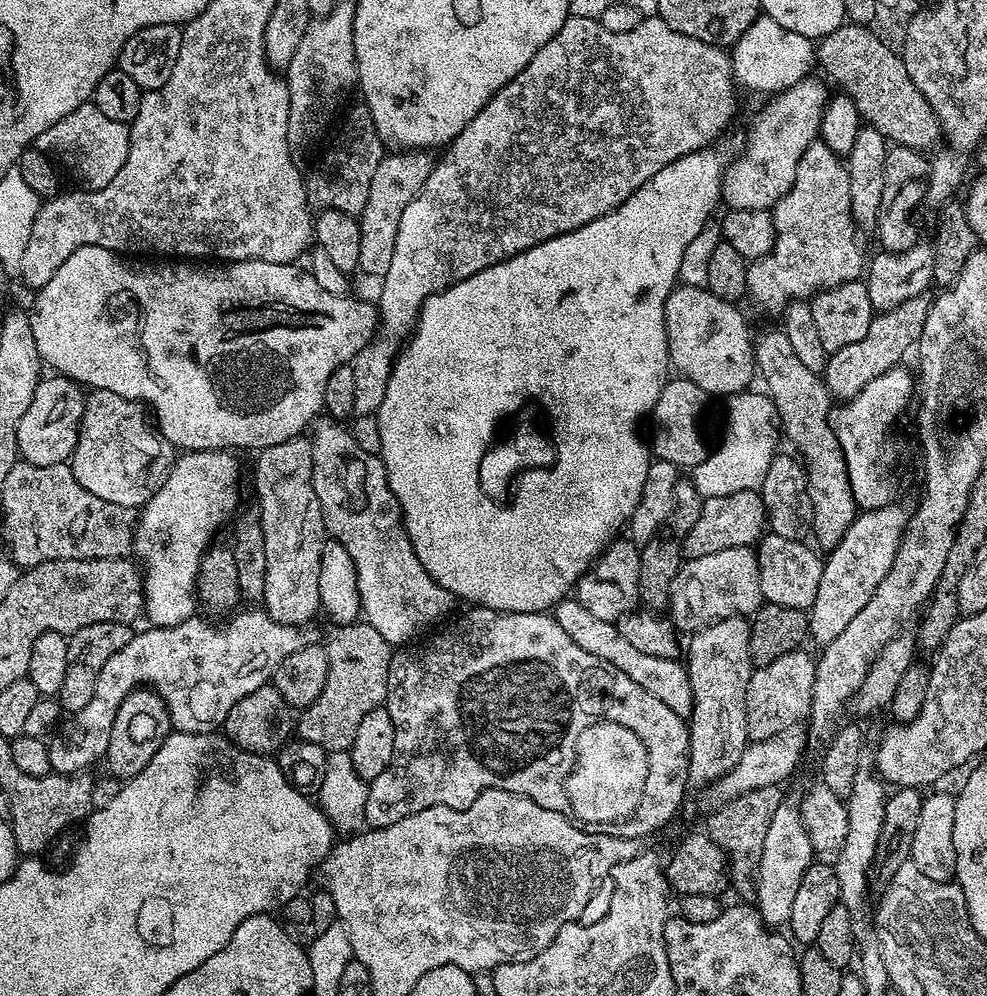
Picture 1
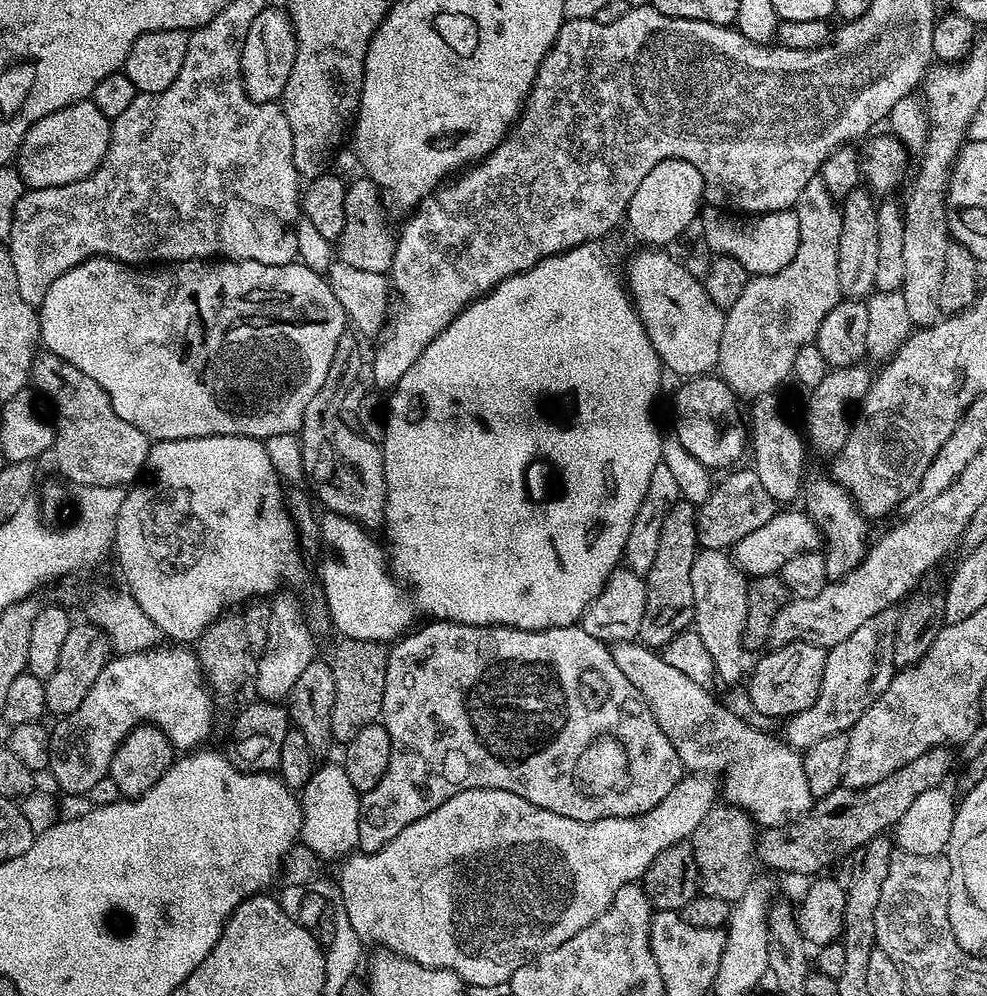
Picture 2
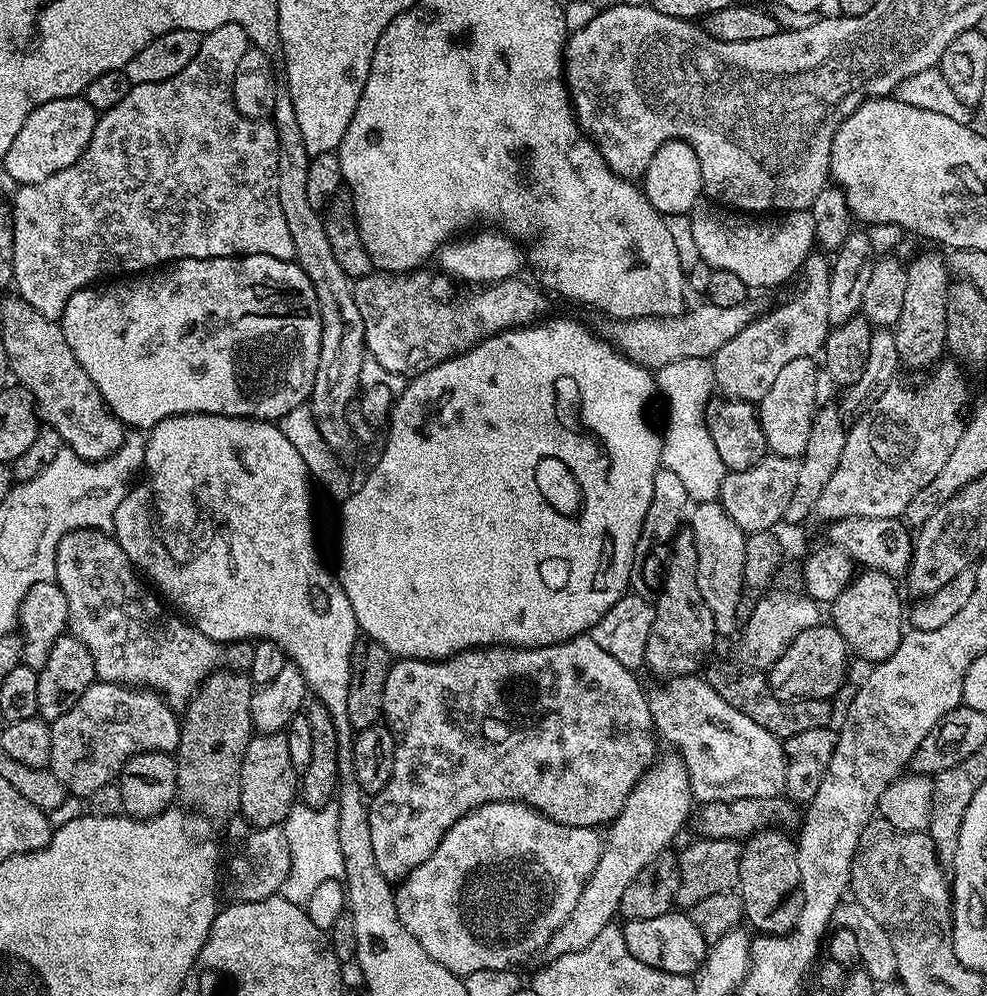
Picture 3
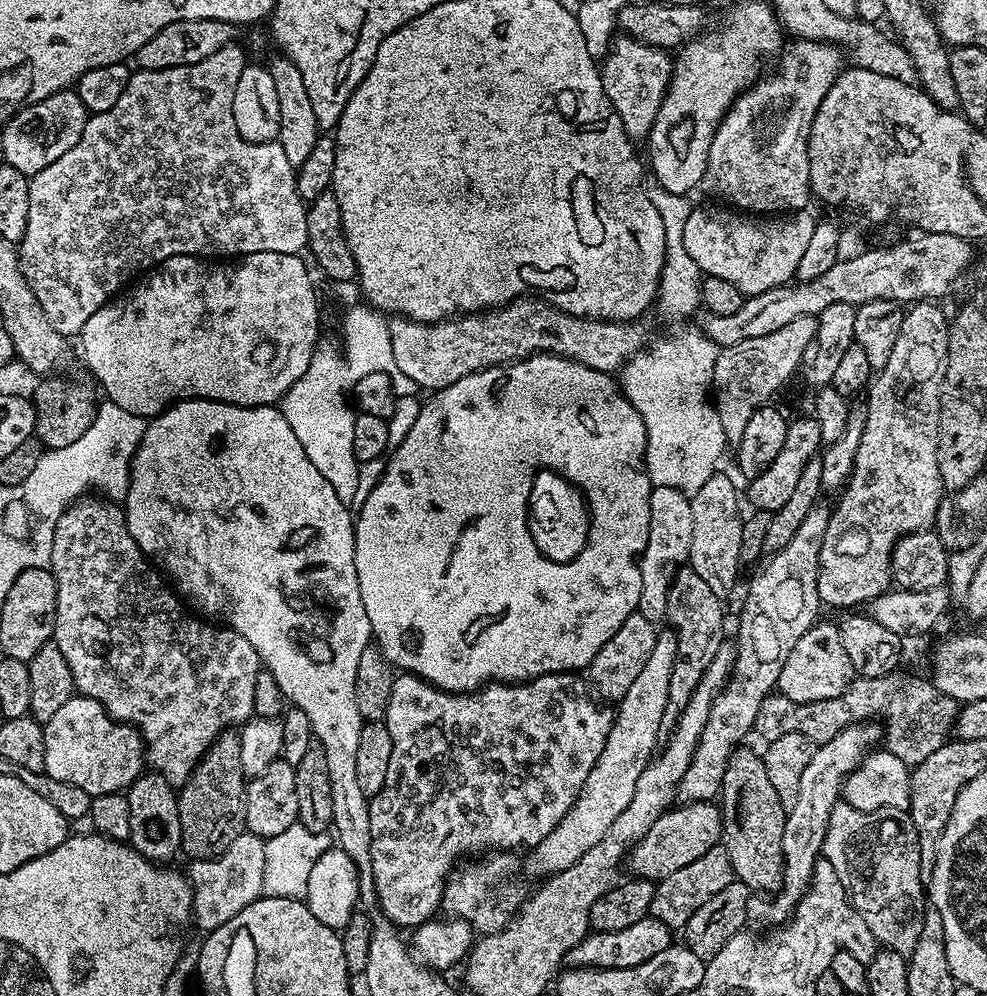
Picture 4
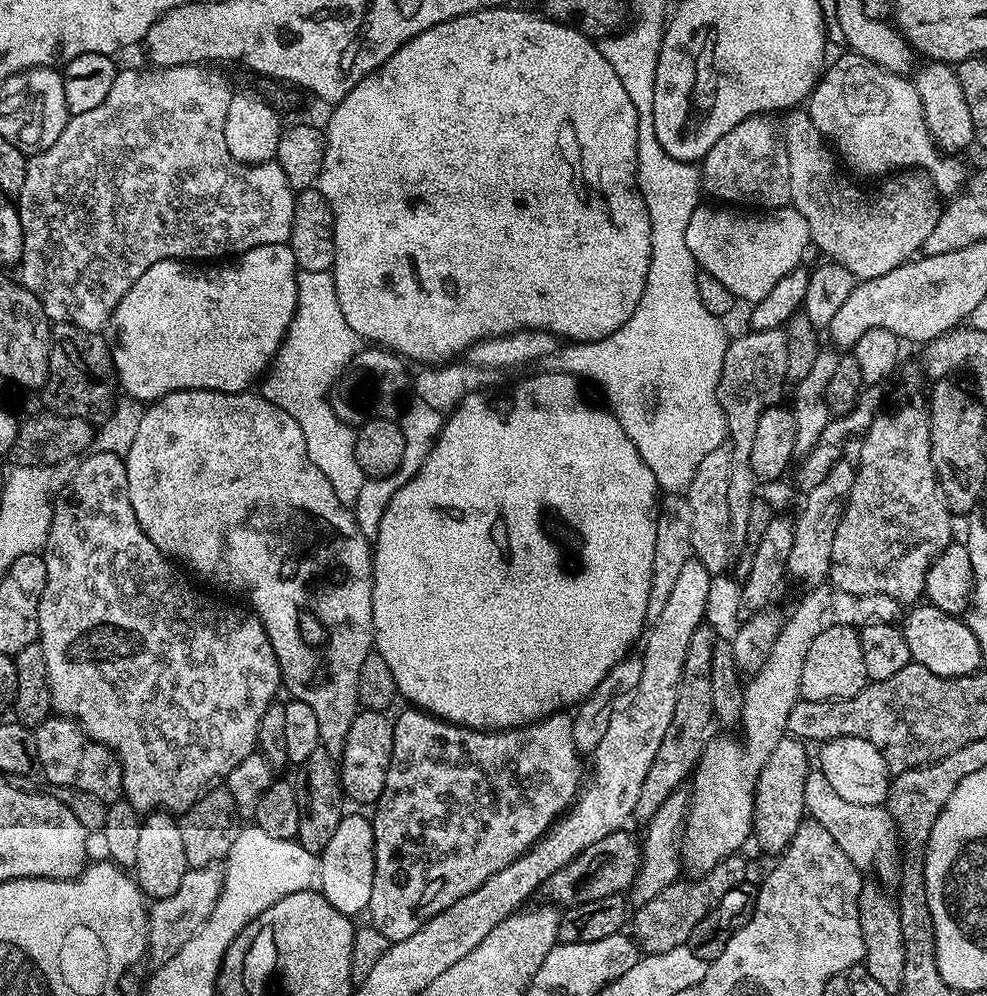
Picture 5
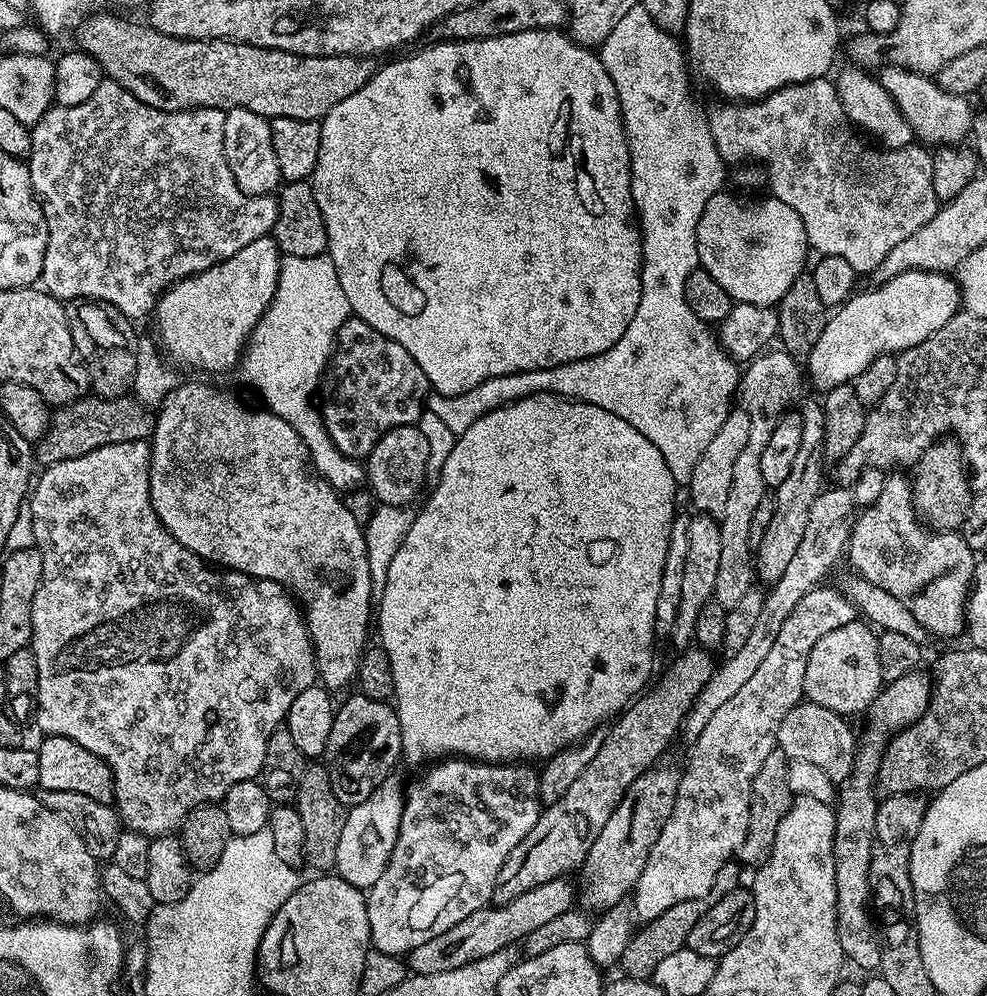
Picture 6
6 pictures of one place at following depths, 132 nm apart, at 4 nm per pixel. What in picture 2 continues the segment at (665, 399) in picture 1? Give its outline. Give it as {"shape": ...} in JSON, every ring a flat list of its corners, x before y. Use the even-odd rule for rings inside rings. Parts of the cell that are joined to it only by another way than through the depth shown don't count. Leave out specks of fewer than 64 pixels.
{"shape":[[716,374,689,376,681,384,684,385,677,390,676,401,672,404,672,416,676,419,674,439,698,458,704,468,731,469,737,463,735,460,750,448,750,432,745,417,744,420,740,417,736,393]]}

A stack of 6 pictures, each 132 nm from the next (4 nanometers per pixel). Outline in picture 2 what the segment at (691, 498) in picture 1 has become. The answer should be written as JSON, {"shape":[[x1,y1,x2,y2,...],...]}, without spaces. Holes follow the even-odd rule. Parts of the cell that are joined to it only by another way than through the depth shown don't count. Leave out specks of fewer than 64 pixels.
{"shape":[[681,499,670,506,670,514,662,521,662,538,658,541,658,555,644,577,646,586,646,614,642,614,639,643,646,648,662,650,675,636,689,631,696,619,694,610,694,586,690,582,690,570,698,551,696,533,697,505]]}

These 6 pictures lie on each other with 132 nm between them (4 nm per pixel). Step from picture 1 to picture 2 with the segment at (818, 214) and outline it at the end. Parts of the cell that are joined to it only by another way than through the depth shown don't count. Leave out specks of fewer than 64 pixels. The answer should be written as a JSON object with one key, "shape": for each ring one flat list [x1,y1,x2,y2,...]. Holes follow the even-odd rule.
{"shape":[[817,178,806,186,794,211,800,223,800,241,790,266,782,266,774,274,753,275,738,302,726,310,716,368,720,379,740,398,775,393,776,387,793,375,798,350,815,341,822,318,842,298,838,286,840,204]]}

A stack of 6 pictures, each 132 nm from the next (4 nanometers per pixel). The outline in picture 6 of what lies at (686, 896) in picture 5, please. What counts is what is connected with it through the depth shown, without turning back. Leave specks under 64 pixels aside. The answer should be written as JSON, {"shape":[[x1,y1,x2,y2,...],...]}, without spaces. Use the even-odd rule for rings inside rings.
{"shape":[[735,859,726,861,722,870,718,870,718,878,714,878,714,886,710,886,710,894,702,898,690,898,690,902,678,902,678,906,670,906,670,910,658,914,650,923,640,924,633,931,626,950,622,950,619,971,624,971,621,973,633,980,648,980,652,971,658,966,658,962,674,954,674,950,687,945,690,930,694,930,694,922,698,922,698,918,702,918,702,914,706,914,706,910,710,910,714,902,718,902,737,888,741,883,740,871,742,871,741,865]]}

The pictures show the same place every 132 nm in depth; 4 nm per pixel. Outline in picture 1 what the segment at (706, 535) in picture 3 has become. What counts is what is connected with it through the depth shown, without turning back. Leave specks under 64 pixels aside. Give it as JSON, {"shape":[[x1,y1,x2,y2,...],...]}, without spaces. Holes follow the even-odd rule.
{"shape":[[728,616,725,620,715,620,705,628,691,633,688,644,688,681,692,687,692,714,688,726,688,782,689,785,704,784,707,780,719,781,731,770,742,750,748,747,748,723,746,722,746,690,753,674,752,659,748,653,750,624,745,617]]}

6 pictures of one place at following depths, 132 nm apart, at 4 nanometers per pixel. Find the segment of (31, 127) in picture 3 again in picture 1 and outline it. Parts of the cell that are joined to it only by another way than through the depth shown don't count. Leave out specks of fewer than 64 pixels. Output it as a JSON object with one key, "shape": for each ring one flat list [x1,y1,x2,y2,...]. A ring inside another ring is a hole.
{"shape":[[89,102,66,114,62,122,54,122,50,130,36,139,35,147,52,157,65,173,68,171,74,179,81,180,85,189,95,190,114,182,114,174,122,170,122,162,126,162,126,154,130,150,128,125,106,118,102,110]]}

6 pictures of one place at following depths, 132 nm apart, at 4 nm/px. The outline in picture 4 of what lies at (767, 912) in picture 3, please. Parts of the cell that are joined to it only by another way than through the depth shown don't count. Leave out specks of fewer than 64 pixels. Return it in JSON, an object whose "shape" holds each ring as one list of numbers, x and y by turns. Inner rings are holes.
{"shape":[[738,746,727,762,726,773,720,784,718,802,723,818,722,846,730,855,733,875,751,891,779,891,784,881,782,837,785,830,787,807,778,797,767,777,763,757,745,746]]}

